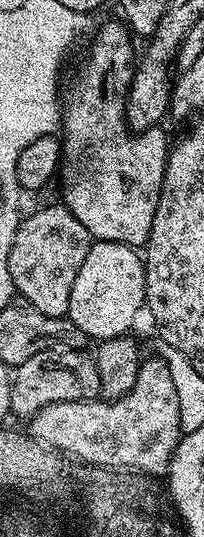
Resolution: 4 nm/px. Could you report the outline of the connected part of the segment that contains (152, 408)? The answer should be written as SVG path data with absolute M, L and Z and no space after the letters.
M162 357L141 360L136 383L124 397L109 401L97 398L53 403L41 407L36 414L29 416L28 423L30 423L29 434L39 443L55 447L57 451L62 449L74 451L75 454L83 455L83 458L98 463L147 467L147 471L160 471L164 476L170 470L174 451L184 434L180 421L180 401L176 401L176 385L172 385L172 373L168 373L168 365Z

